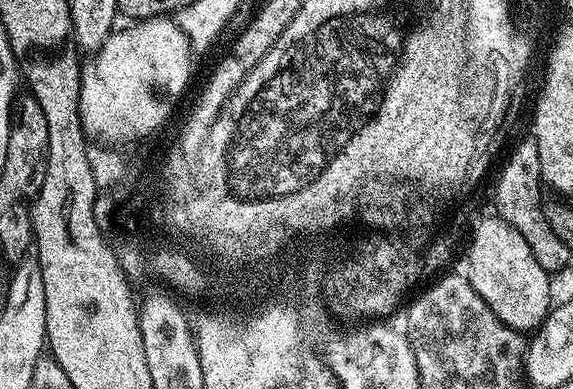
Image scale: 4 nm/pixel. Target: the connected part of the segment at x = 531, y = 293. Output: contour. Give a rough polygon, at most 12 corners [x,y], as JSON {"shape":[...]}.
{"shape":[[480,217],[465,270],[488,310],[534,332],[552,309],[552,275],[525,237]]}

